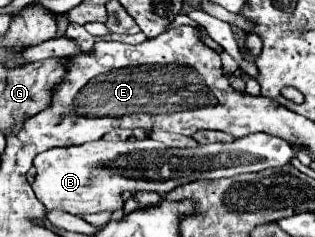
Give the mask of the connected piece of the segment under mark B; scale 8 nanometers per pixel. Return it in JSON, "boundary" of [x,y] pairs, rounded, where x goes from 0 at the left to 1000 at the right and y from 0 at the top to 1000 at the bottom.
{"boundary":[[[790,565],[727,608],[663,608],[625,633],[568,633],[492,608],[492,591],[397,591],[333,599],[302,591],[257,616],[162,624],[117,650],[117,751],[105,768],[111,827],[149,869],[149,886],[200,886],[238,911],[302,903],[327,886],[371,886],[394,869],[384,819],[435,802],[492,802],[530,819],[549,793],[619,759],[689,759],[714,743],[752,743],[771,726],[816,726],[841,709],[886,709],[917,692],[937,658],[930,599],[905,599],[873,565]]]}

